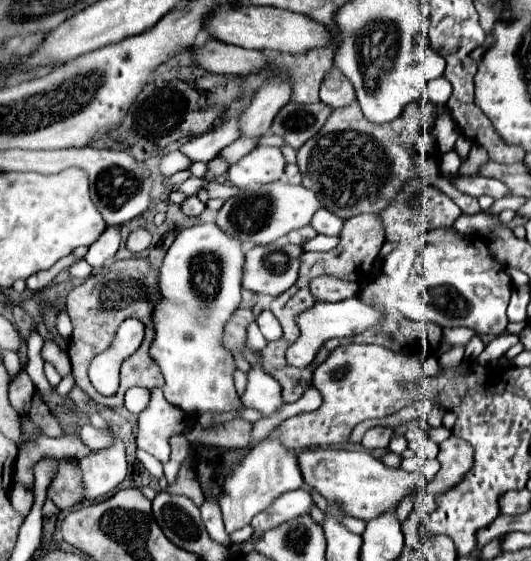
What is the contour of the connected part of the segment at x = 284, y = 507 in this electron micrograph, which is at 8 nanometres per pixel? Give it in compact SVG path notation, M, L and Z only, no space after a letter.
M294 489L294 491L282 493L268 509L264 509L252 519L250 523L254 527L252 539L260 537L266 529L280 525L282 521L290 521L302 513L310 513L310 505L312 505L312 497L306 489Z

